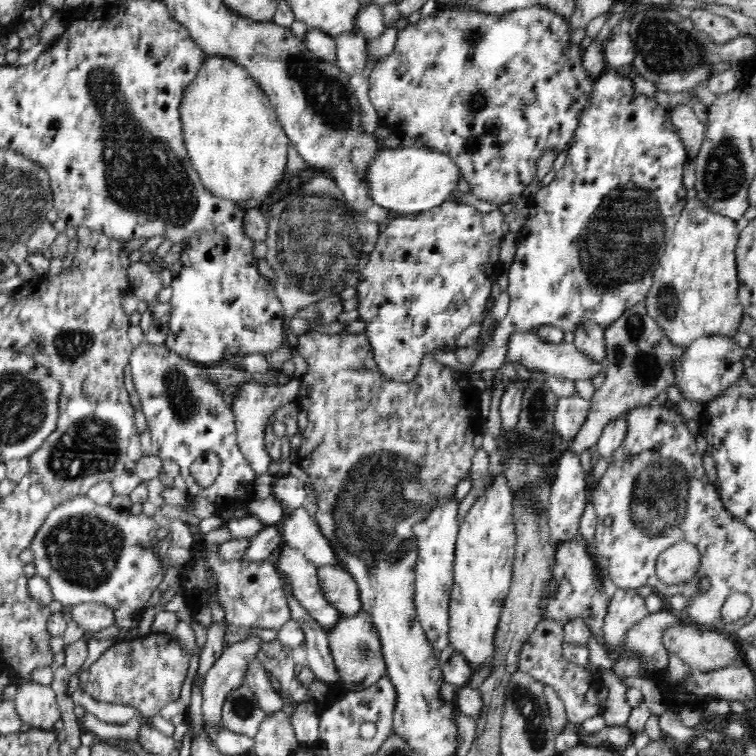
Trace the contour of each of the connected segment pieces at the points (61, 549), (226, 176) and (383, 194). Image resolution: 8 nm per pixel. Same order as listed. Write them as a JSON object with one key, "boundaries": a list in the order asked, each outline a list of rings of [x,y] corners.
{"boundaries":[[[[76,495],[54,507],[30,542],[36,574],[48,581],[53,599],[65,608],[78,604],[96,603],[114,609],[115,625],[120,636],[137,628],[147,610],[152,593],[160,587],[167,564],[157,554],[153,538],[157,525],[145,513],[136,515],[129,510],[119,511],[110,505],[100,505],[86,495]]],[[[206,55],[198,74],[182,94],[179,119],[187,156],[210,194],[234,202],[248,200],[259,205],[287,175],[289,139],[270,99],[242,65],[226,57]]],[[[406,142],[398,148],[381,148],[367,165],[364,182],[371,192],[370,198],[394,215],[409,216],[436,208],[452,198],[461,177],[450,156],[428,147],[418,147],[415,142]]]]}

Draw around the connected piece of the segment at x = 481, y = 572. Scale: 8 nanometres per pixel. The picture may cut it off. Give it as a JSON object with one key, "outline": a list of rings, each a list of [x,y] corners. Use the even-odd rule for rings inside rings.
{"outline":[[[501,474],[492,482],[492,486],[484,492],[484,496],[472,506],[465,515],[464,522],[459,525],[455,544],[455,560],[453,566],[454,585],[449,601],[449,644],[468,659],[470,667],[479,670],[489,665],[495,654],[495,633],[500,621],[503,602],[507,598],[513,575],[513,562],[517,532],[513,512],[513,494],[510,493],[506,479]]]}

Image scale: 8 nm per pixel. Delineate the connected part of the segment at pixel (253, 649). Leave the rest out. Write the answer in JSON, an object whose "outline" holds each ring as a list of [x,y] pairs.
{"outline":[[[250,634],[248,639],[244,642],[236,642],[234,645],[230,645],[225,648],[222,656],[214,662],[214,666],[208,670],[208,674],[204,676],[202,685],[202,716],[204,723],[214,723],[216,725],[216,733],[222,730],[222,706],[226,696],[236,690],[239,686],[242,686],[246,676],[246,670],[248,666],[258,660],[258,652],[264,644],[258,636],[253,636]]]}

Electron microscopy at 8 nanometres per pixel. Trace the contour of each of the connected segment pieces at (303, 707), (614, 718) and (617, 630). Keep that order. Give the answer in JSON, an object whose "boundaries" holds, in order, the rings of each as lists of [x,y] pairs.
{"boundaries":[[[[306,701],[298,704],[291,719],[300,747],[310,749],[319,743],[318,710],[312,702]]],[[[598,671],[602,686],[608,688],[608,697],[602,702],[600,714],[607,726],[627,726],[632,707],[626,699],[627,687],[614,673]]],[[[618,589],[609,600],[602,625],[606,652],[611,653],[619,647],[624,642],[626,632],[648,614],[651,613],[645,606],[645,600],[637,594],[636,589]]]]}

